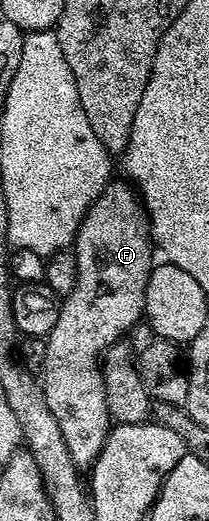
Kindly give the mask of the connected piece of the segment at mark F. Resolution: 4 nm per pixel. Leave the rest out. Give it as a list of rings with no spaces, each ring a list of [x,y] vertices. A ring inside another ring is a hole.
[[[128,182],[125,183],[106,183],[104,192],[93,202],[91,209],[85,214],[84,221],[79,225],[77,237],[73,240],[71,248],[77,266],[75,289],[71,289],[71,293],[64,296],[60,304],[59,321],[55,321],[55,329],[51,329],[49,338],[45,340],[45,379],[43,375],[40,384],[47,397],[47,409],[51,409],[59,433],[63,435],[63,442],[67,445],[67,453],[71,455],[71,461],[78,469],[92,468],[111,430],[105,400],[105,383],[101,380],[100,374],[95,372],[105,352],[113,344],[122,342],[126,338],[125,334],[137,322],[142,322],[147,281],[155,266],[155,243],[151,238],[149,216],[145,213],[138,192]]]

